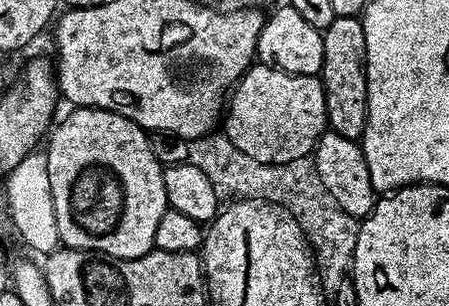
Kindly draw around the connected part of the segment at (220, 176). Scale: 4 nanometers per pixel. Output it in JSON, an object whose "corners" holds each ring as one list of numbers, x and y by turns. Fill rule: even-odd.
{"corners":[[219,132,194,139,188,145,187,156,191,165,201,168,201,172,209,176,209,184,213,184,213,192,217,192,220,199,263,198,267,202,281,204,291,212,307,235,307,245,320,267,350,271,357,238,333,238,333,234,343,234,343,218,349,220,349,212,345,212,345,208,341,208,341,204,329,196,329,188,321,184,321,176,310,157,298,158,285,164,258,162,245,156,245,152,238,150]]}

